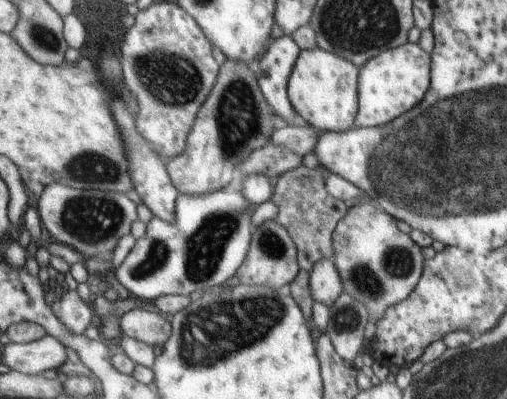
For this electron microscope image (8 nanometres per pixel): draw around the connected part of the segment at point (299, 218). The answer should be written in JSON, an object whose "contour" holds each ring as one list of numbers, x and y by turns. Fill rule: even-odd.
{"contour":[[301,165,281,174,271,201,279,208,278,215,273,220,277,220,287,229,296,245,300,269,310,272,314,263,320,259,334,259,334,229,348,212,348,208,344,201,335,199,327,193,323,175,319,171,309,170]]}

